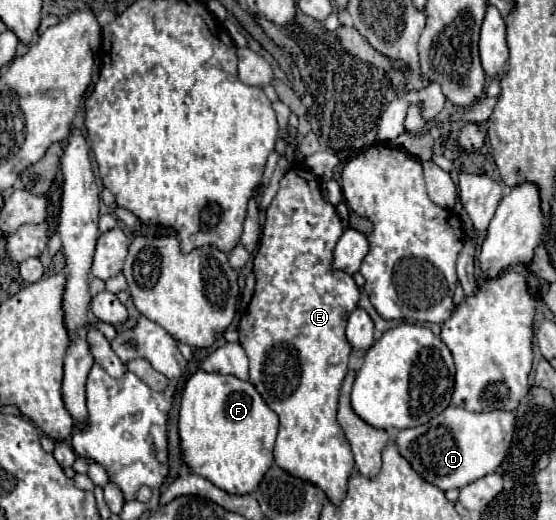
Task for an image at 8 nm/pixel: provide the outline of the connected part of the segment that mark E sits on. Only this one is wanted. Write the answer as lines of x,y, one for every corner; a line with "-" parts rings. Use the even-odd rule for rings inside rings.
289,169
279,181
279,191
267,209
259,249
253,257
257,285
247,313
239,323
239,343
249,357
249,381
277,413
281,423
273,449
275,463
287,473
319,485
333,503
343,499
347,477
353,471
353,453
337,423
337,399
351,355
345,323
359,301
359,287
353,277
333,267
333,249
339,235
343,235
341,219
335,207
323,197
319,179
307,169

